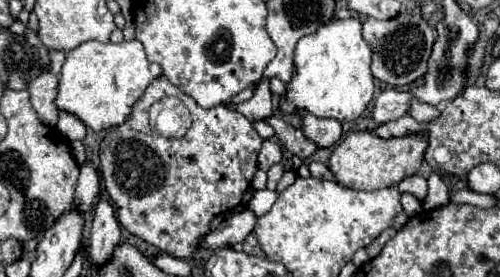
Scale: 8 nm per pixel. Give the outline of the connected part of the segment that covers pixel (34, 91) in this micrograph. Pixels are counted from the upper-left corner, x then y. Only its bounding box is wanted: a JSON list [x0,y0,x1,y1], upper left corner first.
[29,72,59,126]

